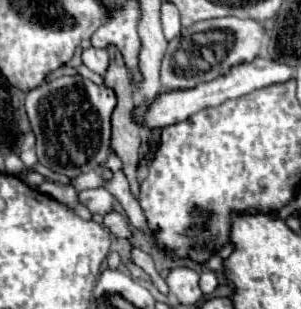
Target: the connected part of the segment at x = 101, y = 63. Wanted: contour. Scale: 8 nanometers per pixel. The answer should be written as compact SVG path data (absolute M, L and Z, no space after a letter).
M87 48L83 50L83 64L97 72L97 74L105 74L107 72L107 66L109 66L109 56L107 56L107 50L105 48Z

